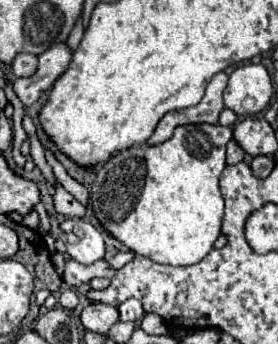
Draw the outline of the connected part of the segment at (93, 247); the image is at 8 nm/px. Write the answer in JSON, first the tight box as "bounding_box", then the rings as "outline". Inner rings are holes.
{"bounding_box":[60,218,106,264],"outline":[[[66,218],[60,222],[60,240],[66,244],[66,252],[80,264],[94,264],[104,258],[106,244],[102,234],[82,218]]]}

